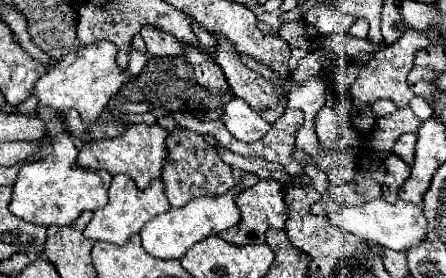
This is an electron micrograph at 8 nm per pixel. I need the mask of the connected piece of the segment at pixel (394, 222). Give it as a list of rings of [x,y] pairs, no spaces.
[[[384,198],[378,200],[370,200],[362,206],[352,206],[346,210],[338,210],[334,214],[328,216],[330,224],[352,232],[368,242],[376,242],[382,244],[384,248],[392,248],[392,250],[410,250],[414,244],[422,244],[422,240],[426,240],[426,218],[422,212],[422,206],[410,204],[406,200],[398,200],[394,204],[386,202]]]

